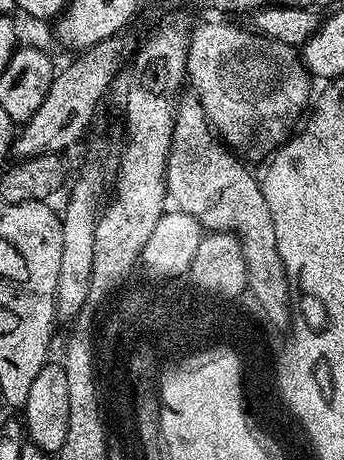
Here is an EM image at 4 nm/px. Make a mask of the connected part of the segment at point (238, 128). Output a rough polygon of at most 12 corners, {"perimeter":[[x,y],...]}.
{"perimeter":[[223,21],[187,81],[236,150],[282,145],[312,100],[296,46]]}

